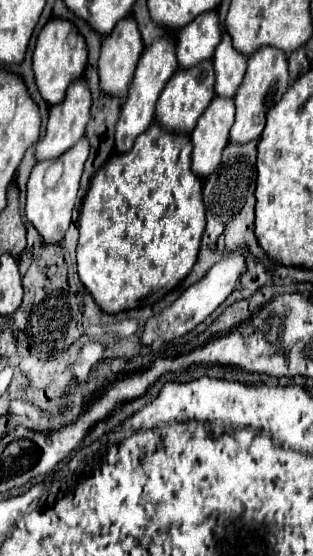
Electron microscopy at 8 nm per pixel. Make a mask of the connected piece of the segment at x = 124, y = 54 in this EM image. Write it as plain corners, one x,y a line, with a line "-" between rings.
126,16
116,24
112,34
102,40
102,52
98,62
100,88
108,94
126,96
132,82
138,58
144,50
144,42
134,16

